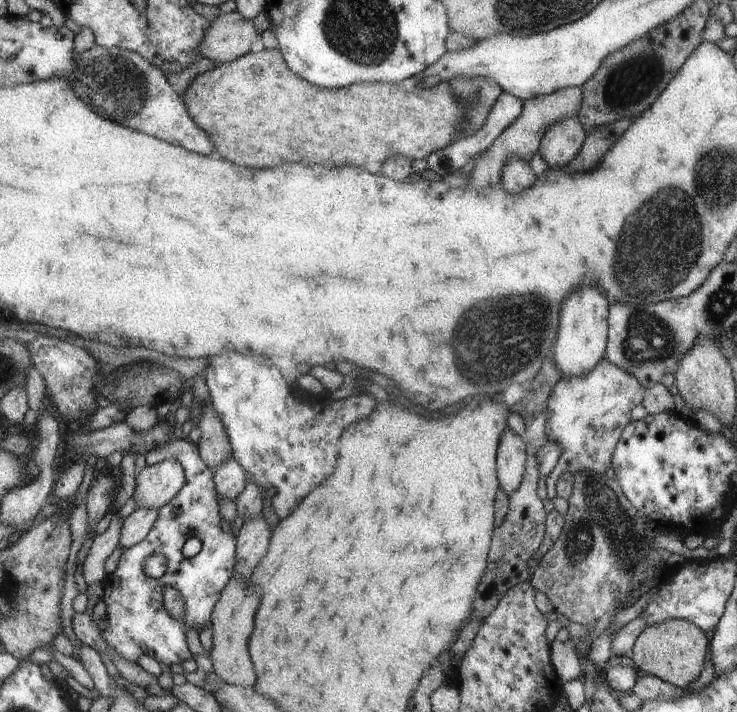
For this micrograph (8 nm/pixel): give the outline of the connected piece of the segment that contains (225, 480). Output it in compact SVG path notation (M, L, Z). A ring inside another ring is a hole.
M235 454L215 470L215 482L219 488L219 496L223 496L223 498L237 500L241 496L241 492L245 490L247 480L249 480L247 470L237 460Z

